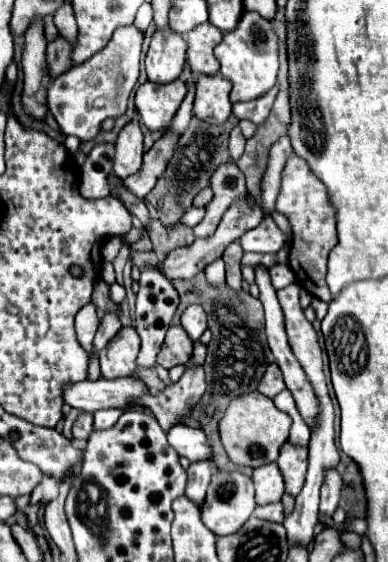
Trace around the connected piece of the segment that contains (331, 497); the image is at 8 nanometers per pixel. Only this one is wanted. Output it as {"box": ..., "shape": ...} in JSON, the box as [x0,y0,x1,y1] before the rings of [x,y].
{"box":[319,468,341,516],"shape":[[[329,468],[327,476],[323,478],[323,488],[321,488],[321,506],[319,510],[327,516],[333,516],[339,496],[341,496],[341,476],[335,472],[335,468]]]}

